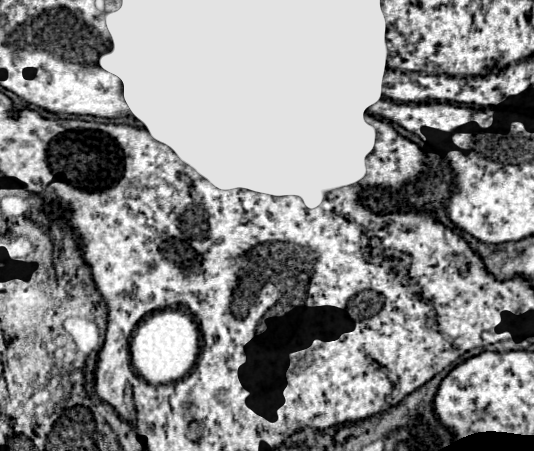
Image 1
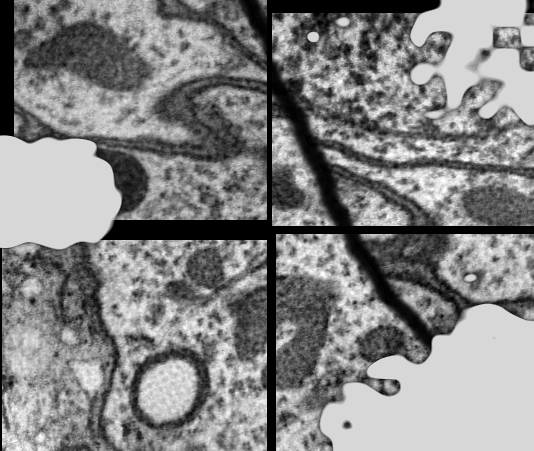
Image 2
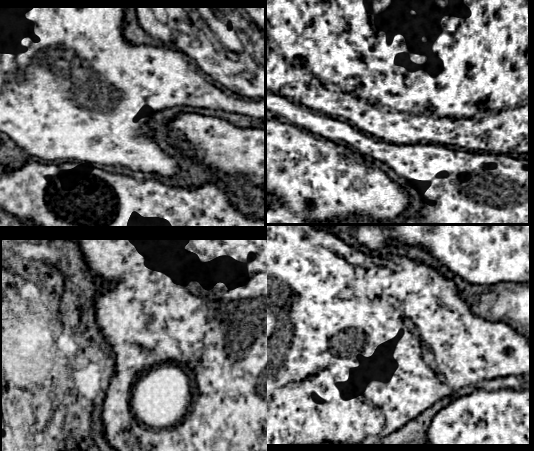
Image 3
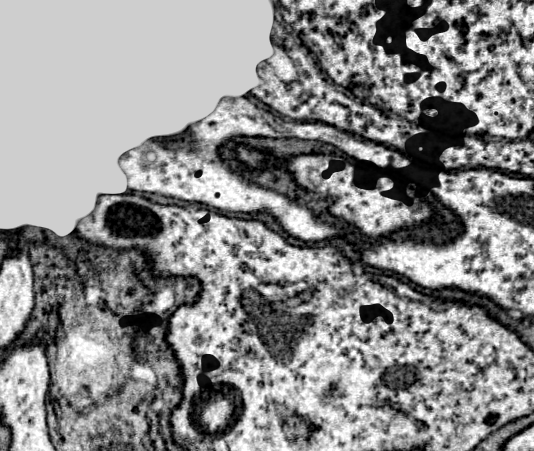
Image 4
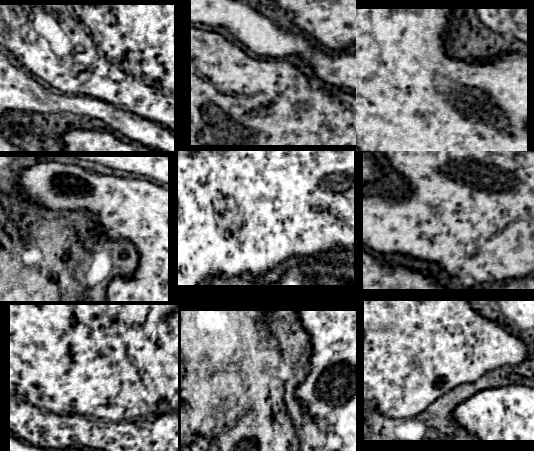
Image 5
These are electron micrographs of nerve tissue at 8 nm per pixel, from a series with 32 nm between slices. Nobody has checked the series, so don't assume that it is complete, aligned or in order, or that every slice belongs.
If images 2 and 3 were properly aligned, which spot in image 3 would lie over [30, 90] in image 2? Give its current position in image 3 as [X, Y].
[7, 108]

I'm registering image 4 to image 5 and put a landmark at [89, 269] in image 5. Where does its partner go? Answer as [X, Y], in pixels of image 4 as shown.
[156, 303]

